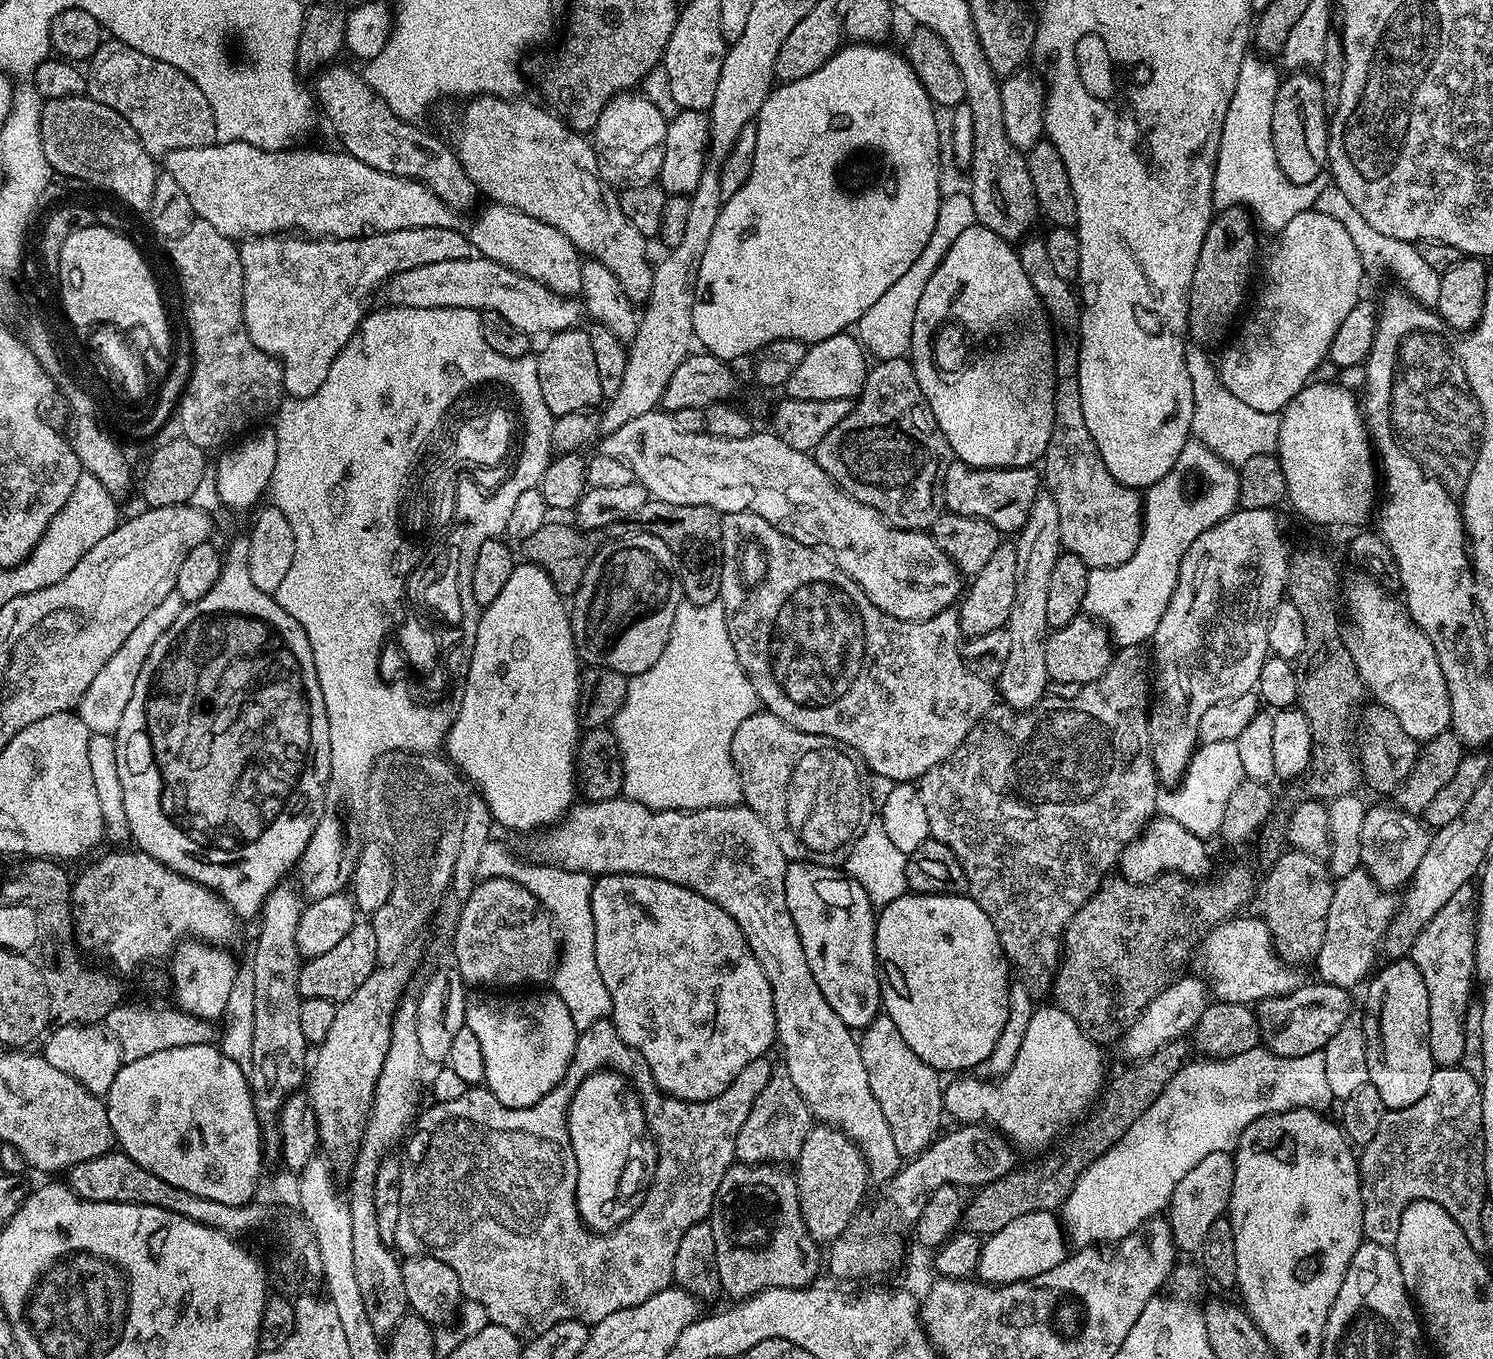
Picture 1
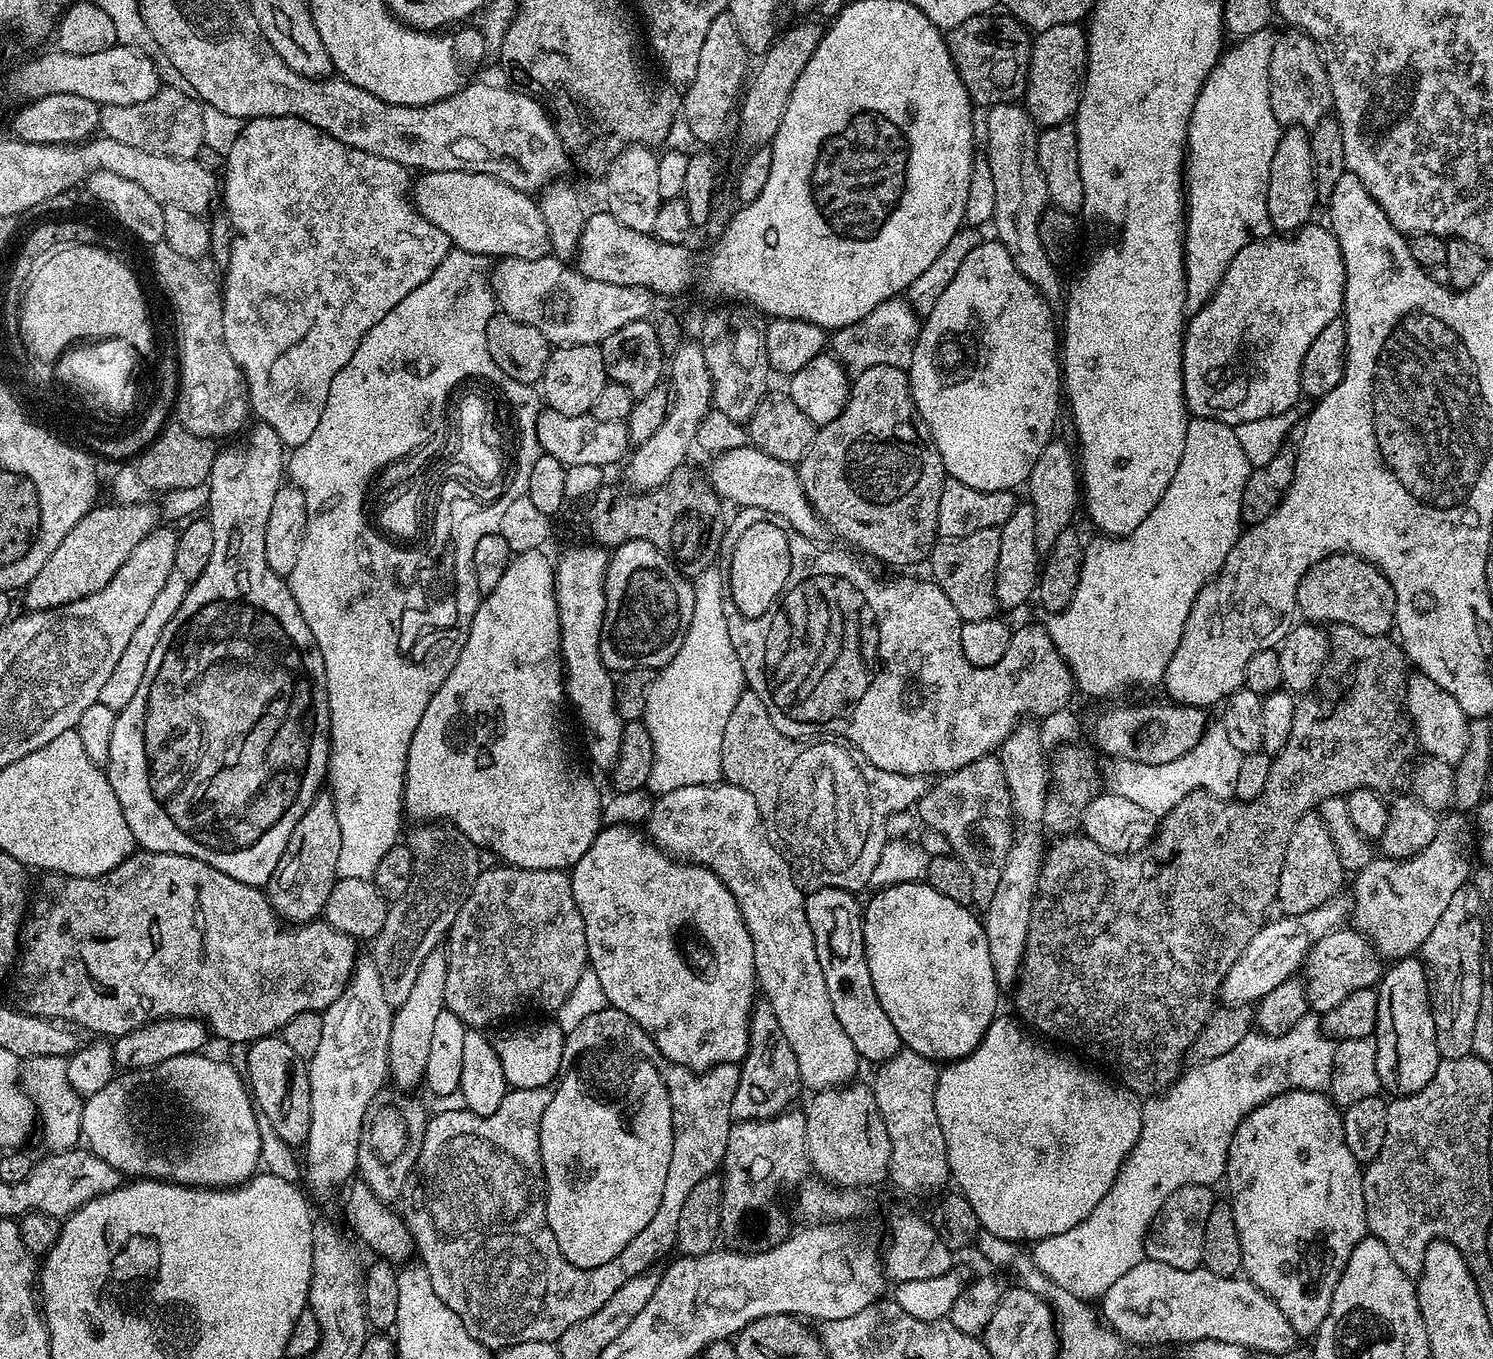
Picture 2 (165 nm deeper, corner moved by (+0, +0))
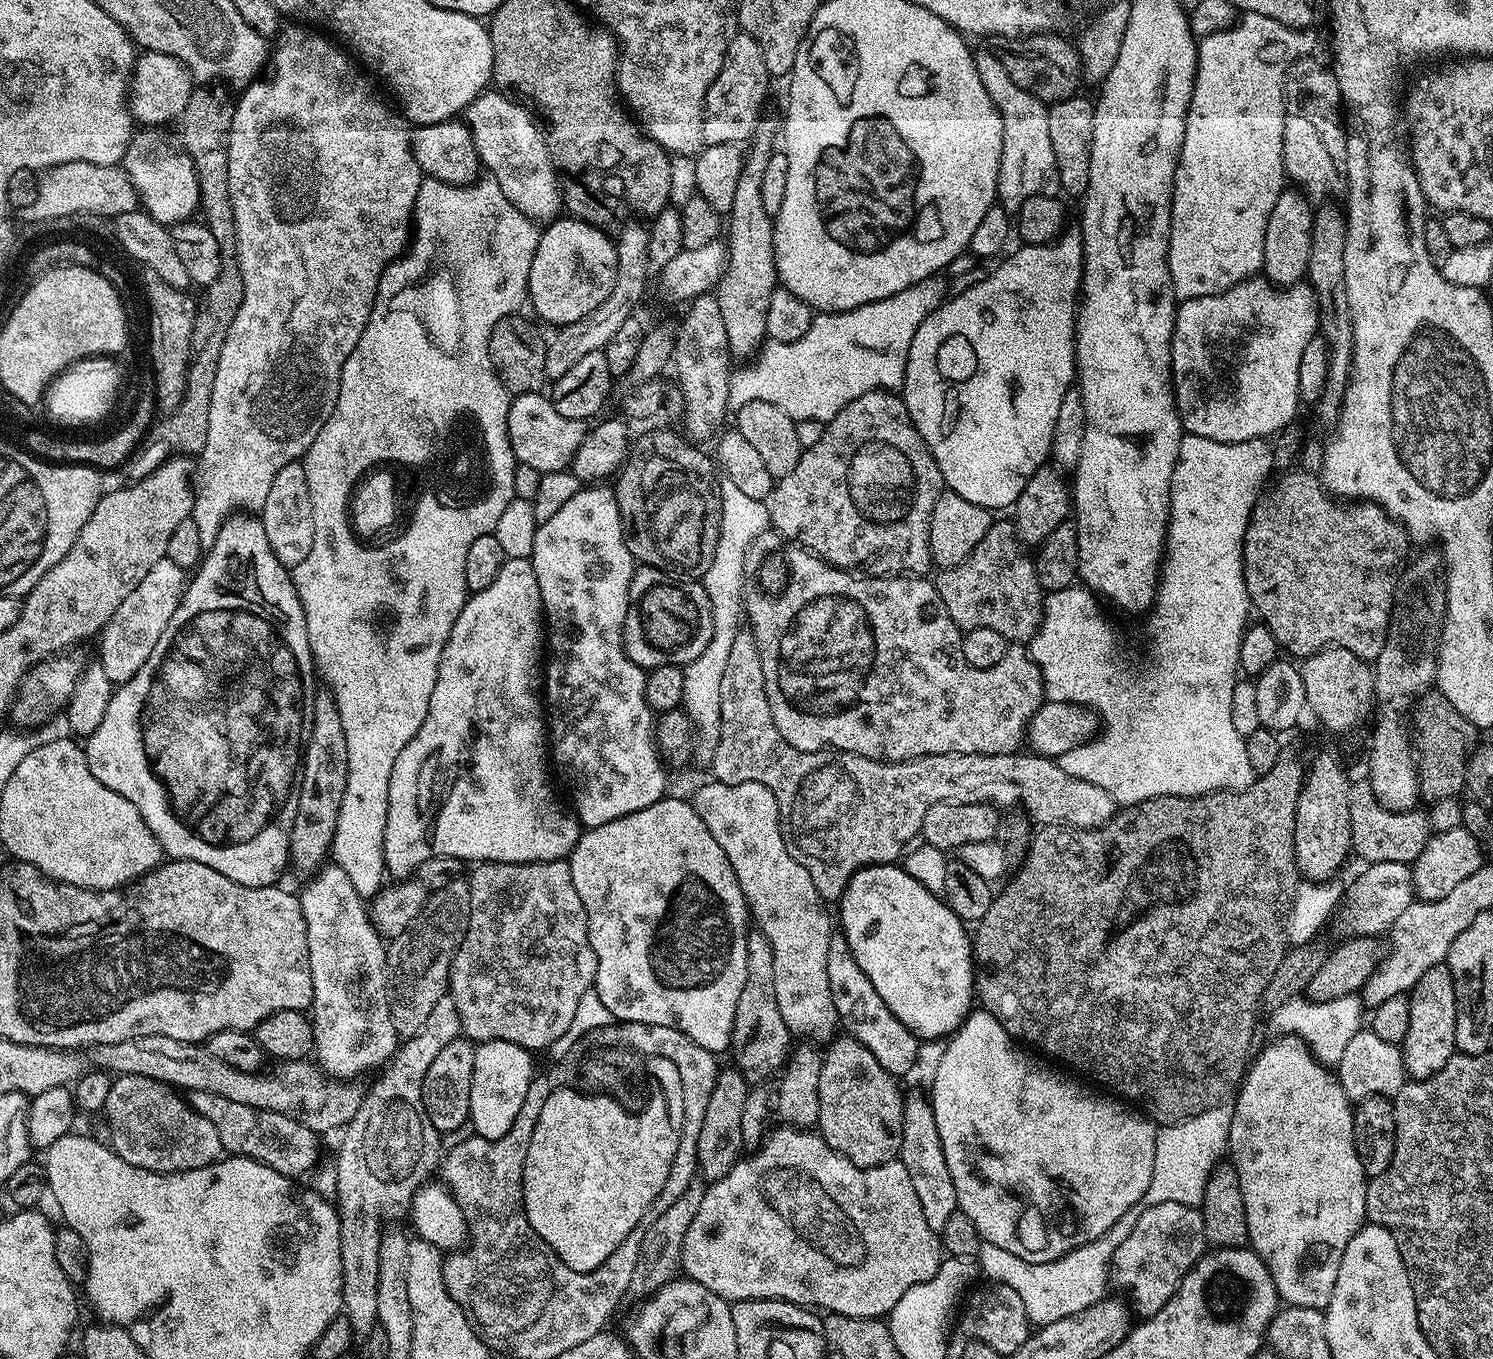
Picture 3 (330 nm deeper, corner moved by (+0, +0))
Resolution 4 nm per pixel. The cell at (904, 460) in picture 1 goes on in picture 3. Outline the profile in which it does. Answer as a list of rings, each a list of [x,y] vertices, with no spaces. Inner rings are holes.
[[[881,390],[862,394],[862,398],[854,398],[850,406],[846,406],[834,419],[824,424],[824,433],[814,446],[803,449],[798,458],[798,466],[786,474],[786,478],[775,481],[771,496],[766,503],[768,505],[768,519],[777,536],[788,542],[795,542],[799,547],[807,548],[809,552],[817,555],[833,568],[845,570],[863,570],[868,574],[877,576],[899,576],[911,574],[923,577],[927,568],[933,567],[930,554],[930,514],[934,510],[934,502],[938,502],[940,493],[945,491],[944,479],[938,470],[938,462],[930,454],[924,439],[918,434],[918,430],[912,425],[910,414],[906,410],[903,399],[895,391]]]

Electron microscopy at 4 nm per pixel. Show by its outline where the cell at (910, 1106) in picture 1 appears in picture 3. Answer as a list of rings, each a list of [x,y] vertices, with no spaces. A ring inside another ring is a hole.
[[[927,1095],[904,1096],[904,1121],[902,1122],[902,1142],[900,1143],[900,1161],[906,1166],[910,1174],[910,1182],[914,1186],[914,1194],[918,1194],[918,1206],[922,1206],[922,1215],[926,1218],[926,1226],[936,1233],[946,1226],[950,1214],[957,1212],[956,1195],[954,1194],[954,1180],[950,1178],[950,1172],[946,1170],[946,1160],[942,1154],[942,1142],[938,1138],[938,1128],[934,1122],[932,1113],[932,1101]]]

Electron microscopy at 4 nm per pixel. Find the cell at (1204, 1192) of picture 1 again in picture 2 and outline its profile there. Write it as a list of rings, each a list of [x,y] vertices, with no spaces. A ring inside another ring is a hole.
[[[1187,1184],[1166,1198],[1156,1221],[1148,1229],[1148,1239],[1144,1242],[1147,1259],[1166,1262],[1166,1266],[1178,1266],[1178,1270],[1190,1270],[1203,1265],[1202,1238],[1206,1230],[1206,1218],[1210,1218],[1210,1210],[1217,1202],[1212,1191],[1206,1184]]]

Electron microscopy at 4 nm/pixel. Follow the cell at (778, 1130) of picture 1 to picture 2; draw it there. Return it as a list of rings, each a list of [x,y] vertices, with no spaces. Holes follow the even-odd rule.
[[[767,998],[753,1003],[748,1023],[748,1049],[739,1066],[738,1090],[734,1090],[734,1102],[730,1102],[733,1121],[769,1120],[795,1105],[792,1103],[802,1089],[798,1058],[794,1058],[794,1050],[790,1050],[790,1042],[786,1042],[786,1034],[782,1034],[782,1026],[774,1015],[774,1006],[770,1006]]]

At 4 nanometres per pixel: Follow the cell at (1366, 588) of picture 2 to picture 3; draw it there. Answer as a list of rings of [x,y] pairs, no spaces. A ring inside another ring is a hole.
[[[1288,470],[1276,481],[1273,479],[1260,492],[1256,498],[1256,504],[1252,507],[1252,512],[1248,516],[1248,525],[1244,531],[1244,585],[1248,591],[1248,603],[1254,609],[1259,619],[1270,630],[1270,634],[1276,639],[1277,645],[1284,648],[1289,657],[1307,658],[1314,650],[1319,650],[1325,646],[1335,646],[1345,648],[1354,653],[1358,658],[1375,662],[1382,646],[1386,642],[1388,633],[1388,619],[1392,613],[1392,595],[1396,589],[1396,582],[1400,579],[1400,573],[1409,559],[1408,544],[1410,537],[1405,532],[1402,525],[1392,519],[1384,509],[1371,502],[1345,502],[1340,498],[1333,498],[1326,491],[1319,475],[1312,472],[1294,472]]]

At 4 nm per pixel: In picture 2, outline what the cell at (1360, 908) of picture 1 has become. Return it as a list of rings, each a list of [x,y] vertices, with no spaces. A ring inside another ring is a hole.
[[[1455,810],[1439,817],[1434,839],[1430,846],[1421,852],[1408,856],[1404,860],[1374,858],[1370,866],[1355,873],[1350,895],[1350,916],[1356,931],[1368,938],[1373,948],[1385,961],[1395,962],[1406,956],[1416,956],[1423,949],[1426,938],[1430,938],[1430,930],[1442,918],[1451,896],[1457,892],[1458,886],[1469,883],[1468,876],[1468,843],[1474,840],[1474,828],[1465,813]]]

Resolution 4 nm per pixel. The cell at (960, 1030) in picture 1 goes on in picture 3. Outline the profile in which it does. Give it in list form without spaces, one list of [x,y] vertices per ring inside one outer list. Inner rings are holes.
[[[899,863],[871,864],[865,868],[859,868],[851,876],[846,890],[839,898],[838,907],[840,907],[840,924],[838,920],[838,928],[844,941],[848,943],[850,954],[854,956],[854,962],[858,962],[858,966],[862,968],[862,974],[866,974],[866,978],[870,978],[870,986],[874,986],[874,990],[878,990],[878,998],[882,998],[882,1002],[886,1002],[890,1014],[894,1014],[894,1018],[898,1018],[898,1022],[902,1022],[902,1026],[909,1028],[912,1035],[921,1041],[936,1042],[941,1038],[951,1037],[953,1032],[956,1032],[964,1025],[968,1013],[973,1011],[976,990],[976,970],[972,959],[972,941],[969,929],[968,932],[964,929],[967,928],[965,921],[959,920],[937,893],[926,890],[926,886],[922,886],[922,882],[914,882],[914,878],[910,878],[910,874],[906,874],[906,870]]]

